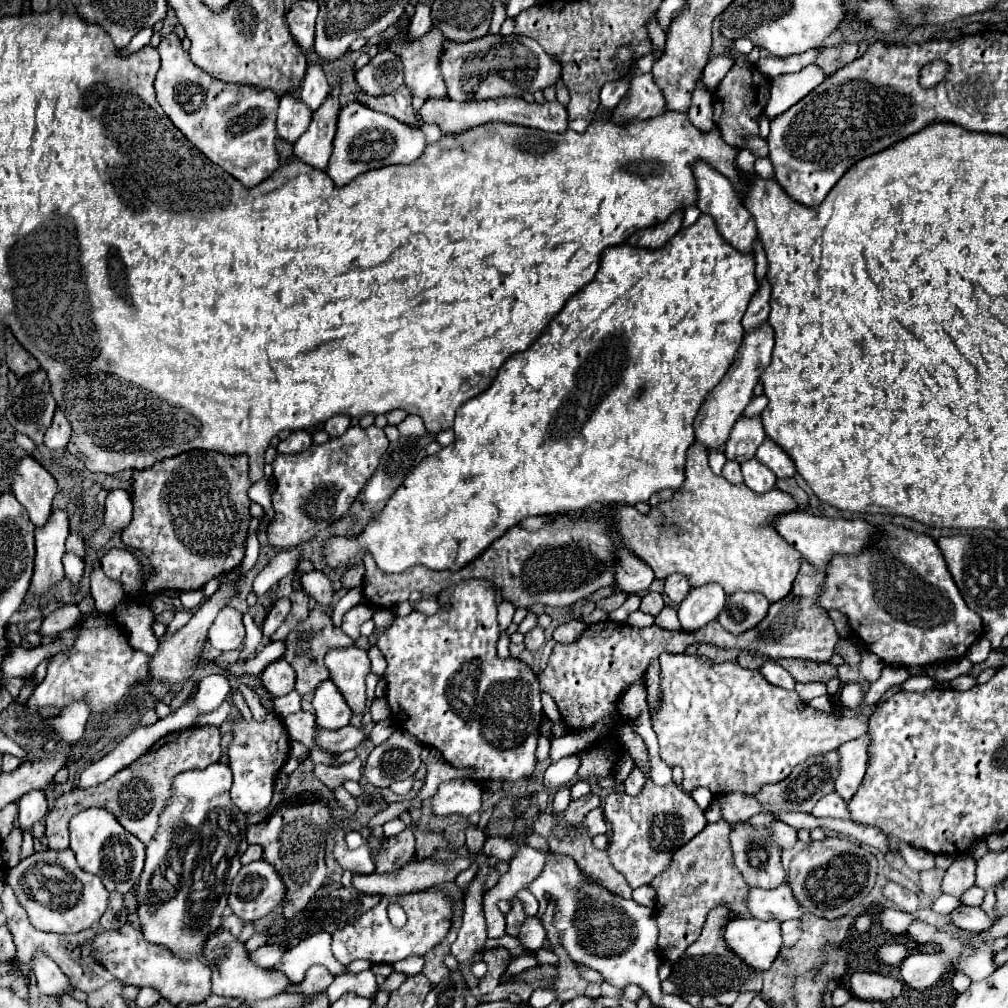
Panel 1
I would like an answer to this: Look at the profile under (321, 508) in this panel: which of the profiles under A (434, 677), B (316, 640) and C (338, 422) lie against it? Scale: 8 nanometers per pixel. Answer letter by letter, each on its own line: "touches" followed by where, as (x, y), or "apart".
A: apart
B: apart
C: touches (341, 434)

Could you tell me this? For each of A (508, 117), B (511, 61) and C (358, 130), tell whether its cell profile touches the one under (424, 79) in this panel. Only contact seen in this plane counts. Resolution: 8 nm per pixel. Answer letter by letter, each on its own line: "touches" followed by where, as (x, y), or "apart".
A: touches (435, 97)
B: touches (440, 71)
C: apart

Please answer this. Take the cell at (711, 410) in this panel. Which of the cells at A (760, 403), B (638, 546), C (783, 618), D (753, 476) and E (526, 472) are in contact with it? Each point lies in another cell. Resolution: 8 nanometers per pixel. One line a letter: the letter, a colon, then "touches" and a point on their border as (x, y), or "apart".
A: touches (747, 405)
B: touches (702, 445)
C: apart
D: apart
E: touches (714, 387)

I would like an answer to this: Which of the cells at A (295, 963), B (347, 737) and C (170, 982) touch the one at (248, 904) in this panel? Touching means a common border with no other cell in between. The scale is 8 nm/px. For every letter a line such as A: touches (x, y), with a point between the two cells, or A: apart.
A: apart
B: apart
C: apart

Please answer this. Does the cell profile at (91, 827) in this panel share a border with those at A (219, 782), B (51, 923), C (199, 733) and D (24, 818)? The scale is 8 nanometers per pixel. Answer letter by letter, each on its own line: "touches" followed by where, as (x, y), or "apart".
A: touches (142, 867)
B: touches (88, 871)
C: touches (113, 815)
D: apart

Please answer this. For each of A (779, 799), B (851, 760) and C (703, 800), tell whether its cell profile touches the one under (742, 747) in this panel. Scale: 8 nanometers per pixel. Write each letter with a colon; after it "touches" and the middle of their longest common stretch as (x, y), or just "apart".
A: touches (794, 769)
B: touches (851, 740)
C: touches (704, 787)

